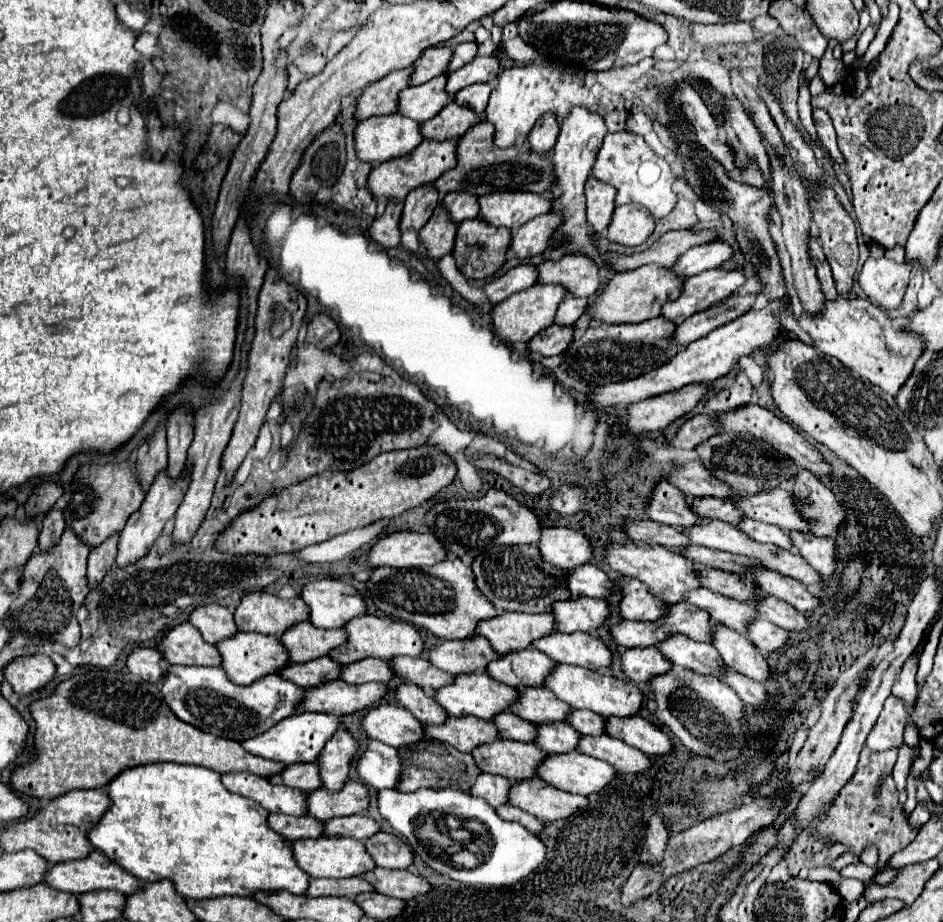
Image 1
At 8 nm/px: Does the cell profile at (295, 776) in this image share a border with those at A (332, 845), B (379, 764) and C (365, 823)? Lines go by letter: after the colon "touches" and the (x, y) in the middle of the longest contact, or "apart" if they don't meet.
A: apart
B: apart
C: apart

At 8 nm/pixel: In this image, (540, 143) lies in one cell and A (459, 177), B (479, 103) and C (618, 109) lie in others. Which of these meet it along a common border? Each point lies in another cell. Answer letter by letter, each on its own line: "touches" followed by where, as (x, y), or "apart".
A: touches (535, 151)
B: apart
C: touches (539, 117)

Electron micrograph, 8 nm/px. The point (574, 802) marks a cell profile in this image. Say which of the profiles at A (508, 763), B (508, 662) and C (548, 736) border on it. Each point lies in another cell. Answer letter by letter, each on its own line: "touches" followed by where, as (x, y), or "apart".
A: touches (526, 780)
B: apart
C: apart

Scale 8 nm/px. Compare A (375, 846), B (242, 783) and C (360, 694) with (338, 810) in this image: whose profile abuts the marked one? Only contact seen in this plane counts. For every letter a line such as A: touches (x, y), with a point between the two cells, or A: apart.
A: apart
B: touches (306, 804)
C: apart

